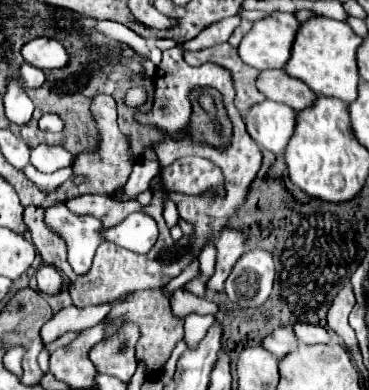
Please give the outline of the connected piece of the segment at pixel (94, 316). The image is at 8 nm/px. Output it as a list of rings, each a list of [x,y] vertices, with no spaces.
[[[102,304],[102,306],[86,306],[86,308],[76,308],[76,306],[68,306],[62,308],[60,312],[54,314],[54,318],[50,322],[44,324],[42,328],[42,342],[48,344],[52,340],[56,340],[58,336],[72,332],[72,330],[86,330],[96,326],[98,322],[102,322],[106,318],[106,314],[110,312],[112,304]]]

